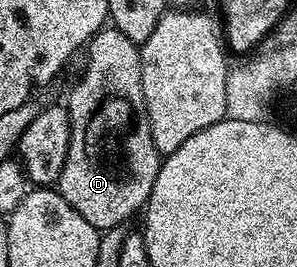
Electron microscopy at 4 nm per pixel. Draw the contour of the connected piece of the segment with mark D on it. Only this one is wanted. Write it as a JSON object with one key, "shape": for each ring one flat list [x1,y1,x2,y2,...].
{"shape":[[104,27,87,42,87,62,79,82,67,93,65,108,71,120,71,142,65,155,65,167,57,182,57,191,94,229,112,229,114,225,130,222,135,212,146,206,157,179,161,154,153,143,153,131,149,131,149,115,145,107,145,91,141,87,140,46,135,45,121,31]]}

